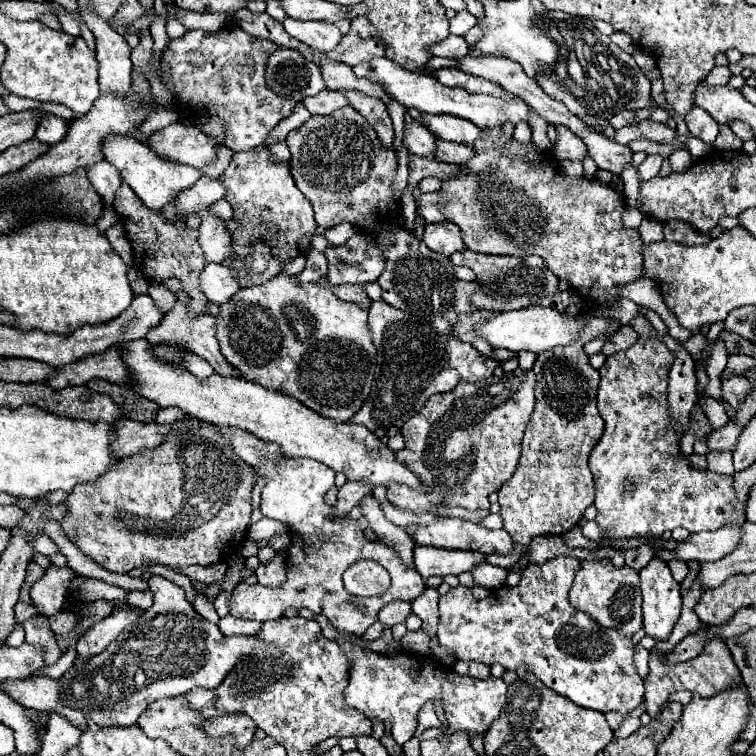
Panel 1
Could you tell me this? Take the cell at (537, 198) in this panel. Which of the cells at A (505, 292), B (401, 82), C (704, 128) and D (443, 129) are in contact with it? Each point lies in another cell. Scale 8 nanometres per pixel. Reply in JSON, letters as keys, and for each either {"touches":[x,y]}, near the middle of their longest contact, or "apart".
{"A":{"touches":[517,257]},"B":{"touches":[492,126]},"C":"apart","D":{"touches":[478,137]}}

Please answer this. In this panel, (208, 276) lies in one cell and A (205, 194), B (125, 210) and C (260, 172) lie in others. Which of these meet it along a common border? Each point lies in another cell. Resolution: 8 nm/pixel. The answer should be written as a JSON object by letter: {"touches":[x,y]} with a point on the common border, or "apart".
{"A":"apart","B":{"touches":[199,286]},"C":{"touches":[233,274]}}

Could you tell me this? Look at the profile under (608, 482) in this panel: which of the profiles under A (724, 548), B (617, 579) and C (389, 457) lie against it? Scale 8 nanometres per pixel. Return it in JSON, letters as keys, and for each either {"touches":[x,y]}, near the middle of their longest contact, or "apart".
{"A":{"touches":[709,530]},"B":"apart","C":"apart"}

